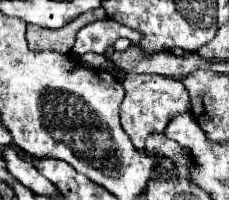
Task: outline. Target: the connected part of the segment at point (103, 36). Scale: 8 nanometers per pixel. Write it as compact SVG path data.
M104 20L104 22L94 22L84 26L78 32L76 44L72 48L70 54L74 54L76 58L84 56L86 52L98 52L104 54L118 38L128 38L132 44L140 44L142 34L138 30L132 30L124 24L118 24L114 20Z

